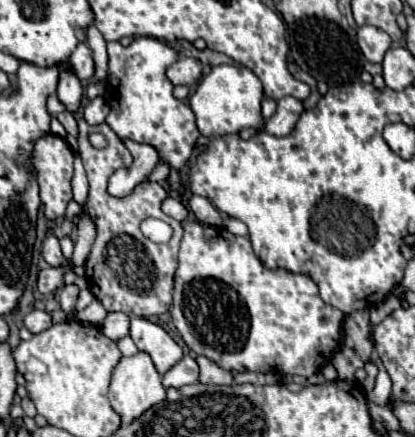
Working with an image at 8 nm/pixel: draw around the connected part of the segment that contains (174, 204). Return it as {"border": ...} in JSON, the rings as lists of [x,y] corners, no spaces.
{"border":[[[166,197],[166,201],[162,203],[162,211],[164,211],[168,217],[176,219],[176,221],[184,221],[184,219],[188,217],[186,205],[184,205],[182,201],[174,199],[174,197]]]}

